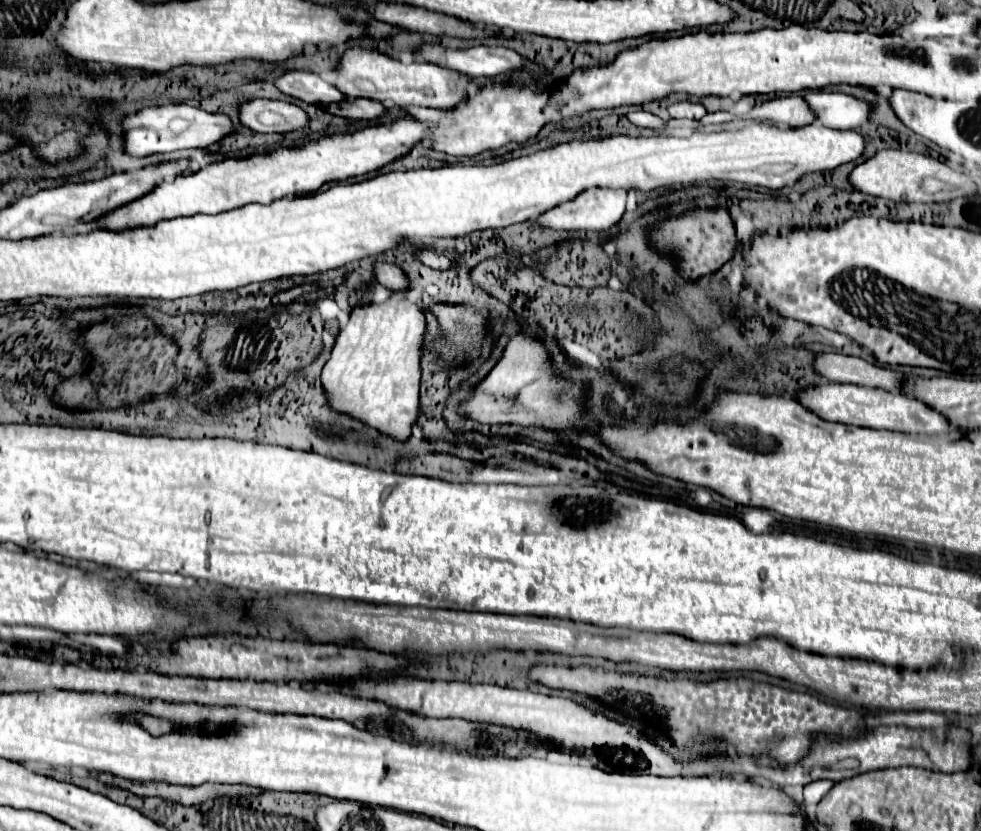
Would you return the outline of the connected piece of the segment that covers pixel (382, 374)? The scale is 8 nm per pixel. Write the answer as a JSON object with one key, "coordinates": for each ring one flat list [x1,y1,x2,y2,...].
{"coordinates":[[376,263,376,283,392,295,388,301,354,309,350,321,340,329,336,345,322,369,322,385,338,411,344,411,396,439,408,439,418,417,420,385,420,347,424,321,418,307,404,295,408,279,402,269]]}

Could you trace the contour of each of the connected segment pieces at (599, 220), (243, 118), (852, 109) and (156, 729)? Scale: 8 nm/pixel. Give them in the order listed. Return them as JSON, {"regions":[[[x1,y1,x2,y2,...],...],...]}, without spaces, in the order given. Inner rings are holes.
{"regions":[[[588,189,580,193,574,201,562,203,556,209,550,209,548,213,538,217,538,225,546,229,558,229,558,231,584,231,584,233,602,233,614,227,622,215,624,215,624,203,626,203,626,191,622,189]],[[254,99,236,107,238,121,258,133,286,133,306,125,308,115,286,101]],[[812,91,804,95,804,101,814,111,816,121,832,129,856,129,862,119,870,115,870,105,866,101,846,93]],[[136,715,136,721,140,725,144,725,152,735,164,735,164,733,172,731,172,725,168,721,154,719,154,717,148,717,148,715]]]}

